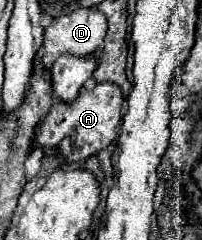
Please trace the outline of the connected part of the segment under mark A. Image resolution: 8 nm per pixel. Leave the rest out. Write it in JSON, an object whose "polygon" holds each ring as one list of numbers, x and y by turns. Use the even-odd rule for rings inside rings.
{"polygon":[[97,84,93,90,81,88,79,98,73,104,63,104,59,100,53,100,49,114,39,124,41,132,35,136,35,146,55,148,65,136,73,134,73,154,67,158,67,162,85,160,117,140,121,108,123,108,123,92,117,84]]}

